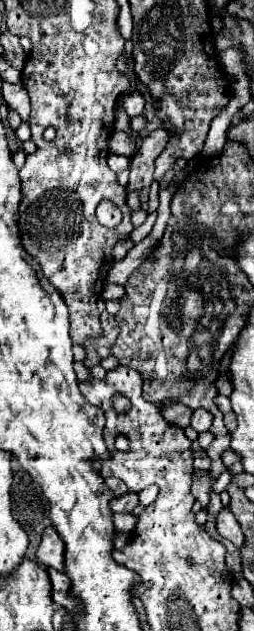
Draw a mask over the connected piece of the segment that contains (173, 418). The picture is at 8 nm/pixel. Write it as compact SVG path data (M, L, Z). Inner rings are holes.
M167 404L163 410L161 410L161 416L167 420L167 422L173 422L181 428L189 426L189 418L191 418L191 408L185 406L185 404Z

